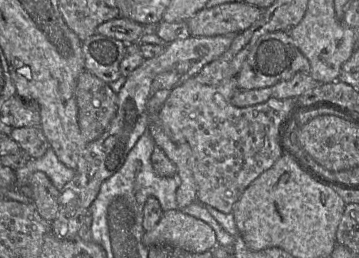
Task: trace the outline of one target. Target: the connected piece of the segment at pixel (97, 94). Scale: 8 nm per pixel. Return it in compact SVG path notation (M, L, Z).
M84 69L77 79L75 98L81 134L89 143L109 127L117 111L117 93L108 83Z

